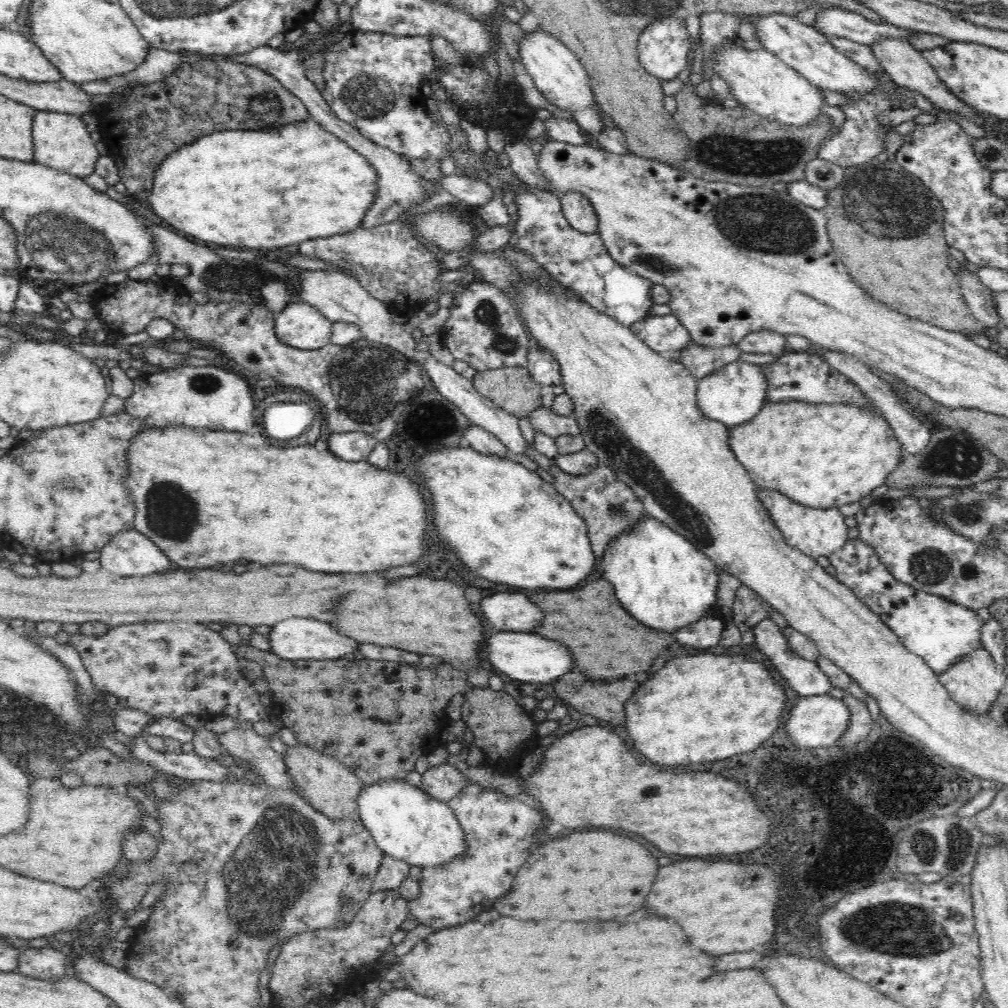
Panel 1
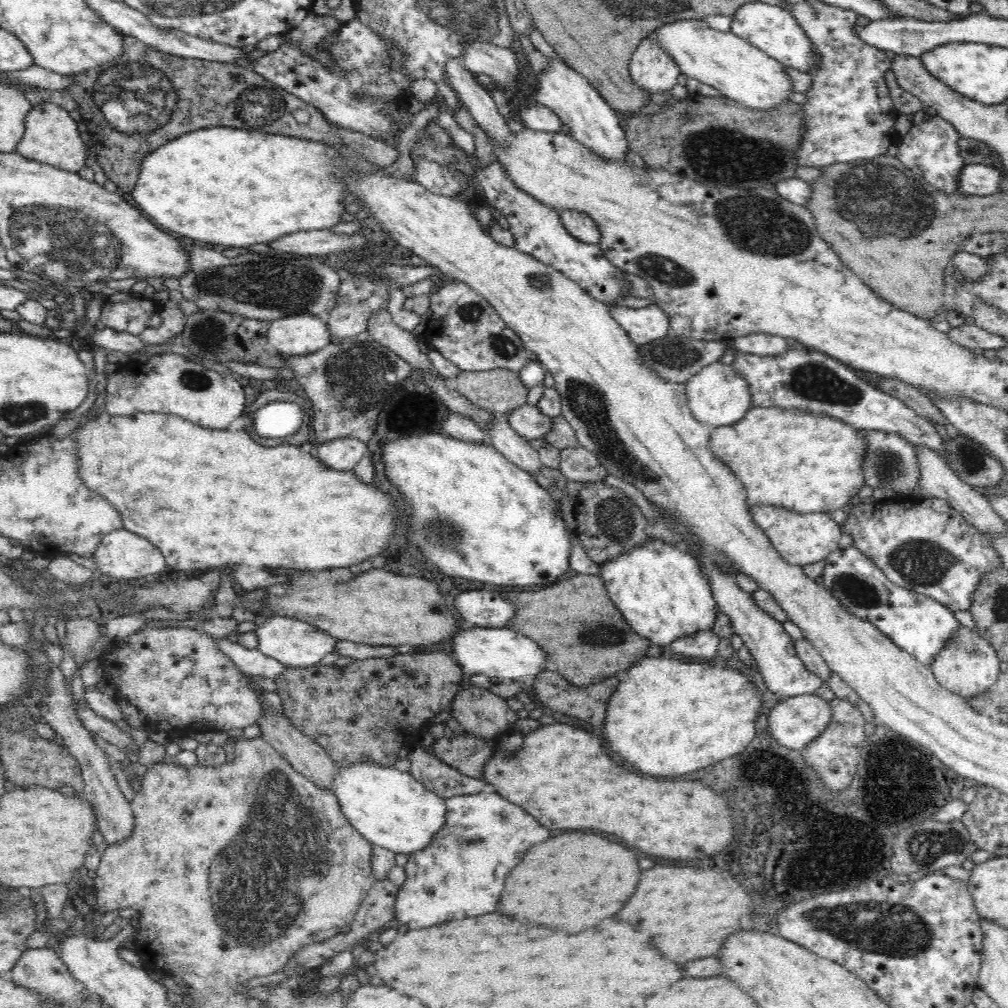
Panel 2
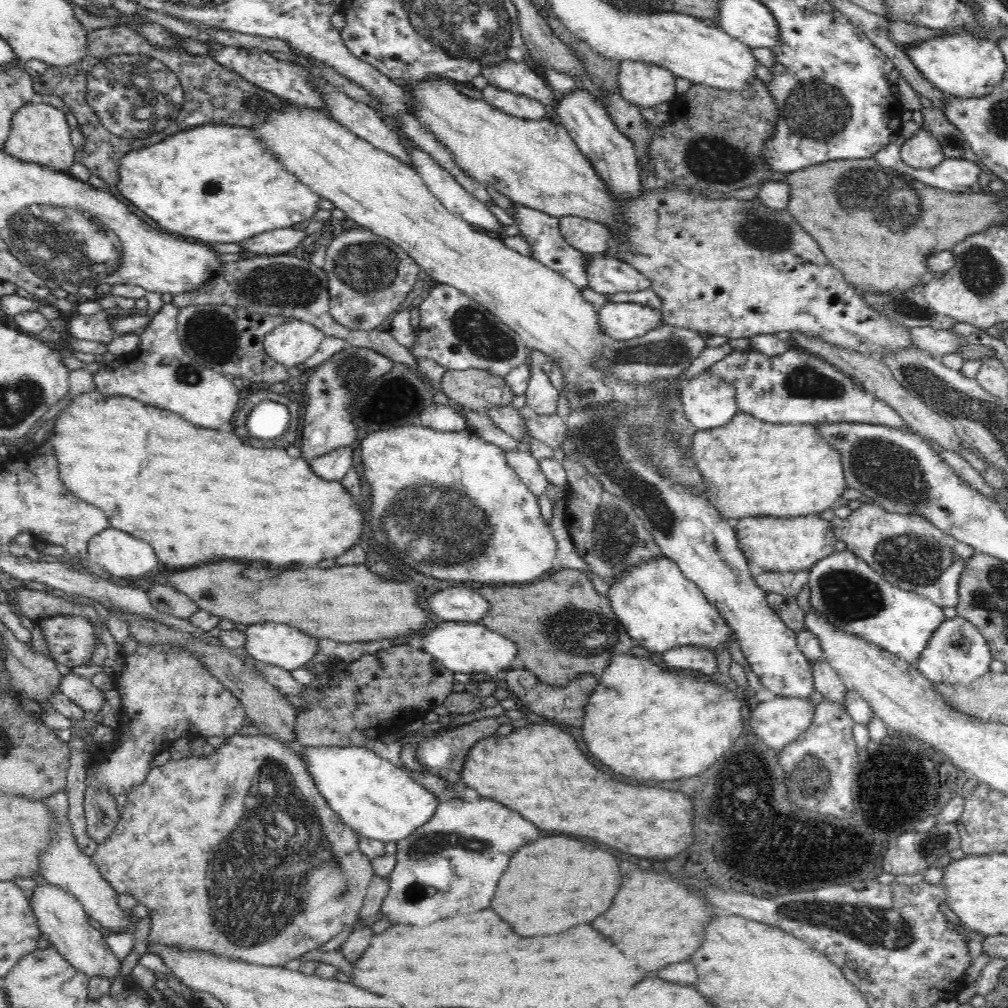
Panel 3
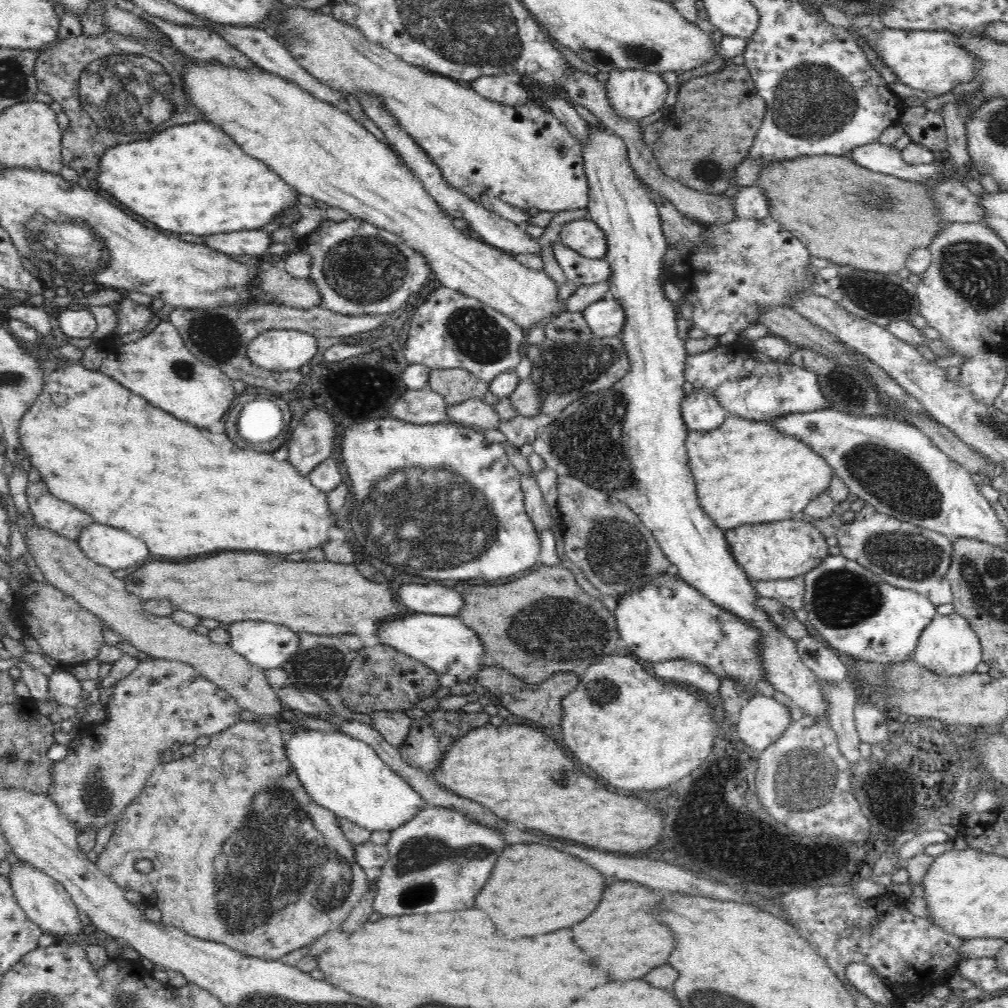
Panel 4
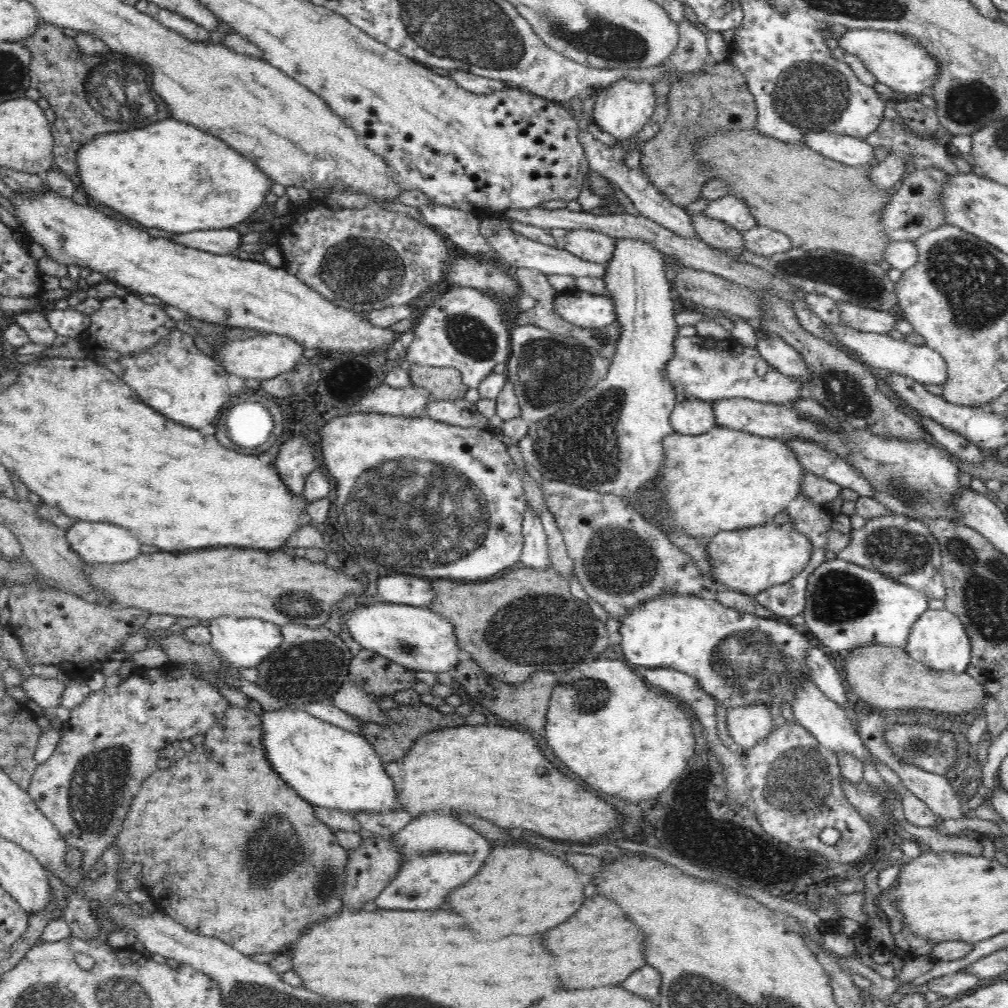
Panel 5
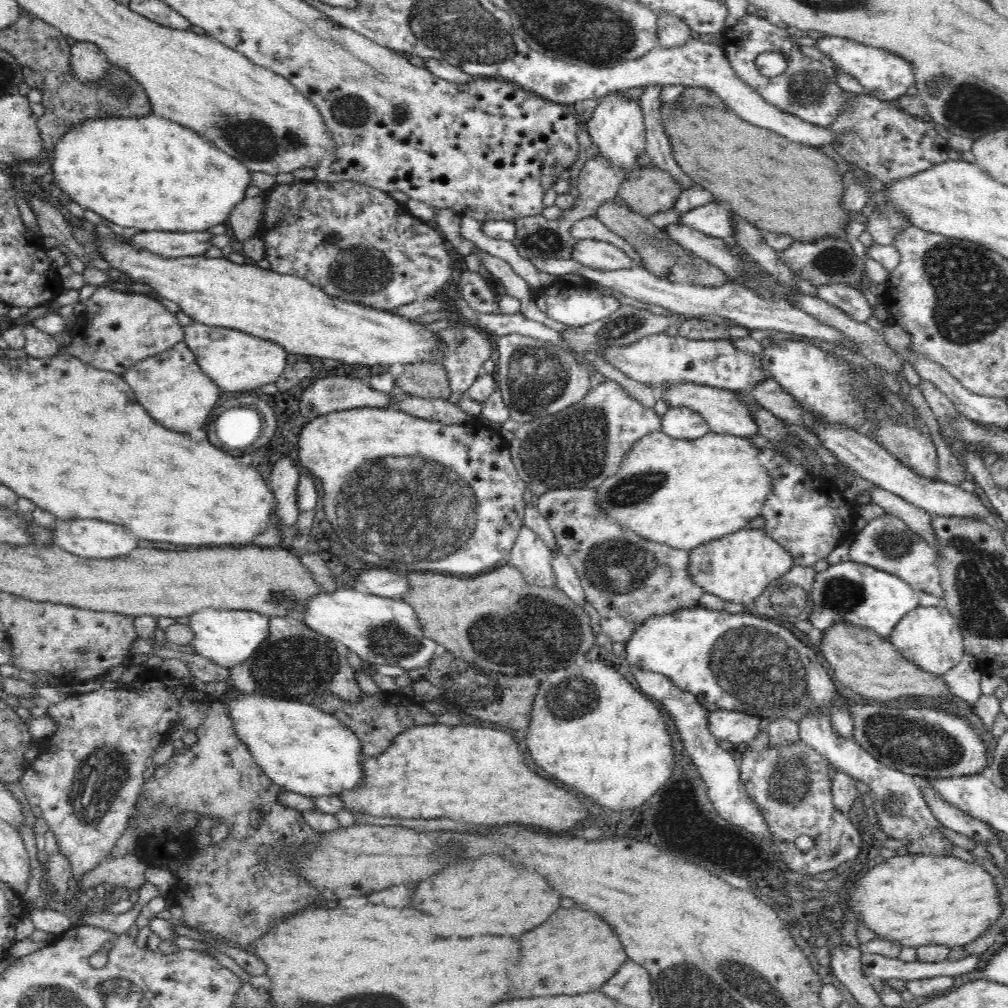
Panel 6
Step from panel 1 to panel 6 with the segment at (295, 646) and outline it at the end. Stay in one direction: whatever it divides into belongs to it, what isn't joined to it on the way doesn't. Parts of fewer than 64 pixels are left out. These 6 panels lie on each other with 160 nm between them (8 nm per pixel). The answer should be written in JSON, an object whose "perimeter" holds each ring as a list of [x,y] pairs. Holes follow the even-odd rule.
{"perimeter":[[[213,608],[197,610],[190,616],[189,628],[194,633],[194,639],[187,645],[193,648],[193,652],[196,654],[208,658],[220,666],[230,668],[244,662],[254,651],[260,648],[262,641],[270,636],[269,620],[270,617],[264,616],[256,611],[231,611]]]}

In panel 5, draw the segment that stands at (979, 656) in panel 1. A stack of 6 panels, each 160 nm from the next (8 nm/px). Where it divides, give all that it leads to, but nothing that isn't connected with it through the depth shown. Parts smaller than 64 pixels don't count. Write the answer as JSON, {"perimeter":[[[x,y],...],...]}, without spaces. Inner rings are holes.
{"perimeter":[[[926,609],[912,630],[905,646],[910,658],[929,666],[931,669],[948,673],[964,673],[971,663],[971,642],[969,633],[955,614],[948,609]]]}

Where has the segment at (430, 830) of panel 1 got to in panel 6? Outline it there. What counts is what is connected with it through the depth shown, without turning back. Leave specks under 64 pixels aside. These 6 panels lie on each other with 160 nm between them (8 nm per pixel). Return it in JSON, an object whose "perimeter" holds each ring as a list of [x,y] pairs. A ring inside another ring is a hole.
{"perimeter":[[[241,691],[236,696],[226,695],[222,701],[232,719],[237,737],[248,747],[254,760],[278,786],[308,798],[338,796],[344,789],[353,789],[362,779],[361,744],[359,738],[334,715],[313,704],[277,699]]]}

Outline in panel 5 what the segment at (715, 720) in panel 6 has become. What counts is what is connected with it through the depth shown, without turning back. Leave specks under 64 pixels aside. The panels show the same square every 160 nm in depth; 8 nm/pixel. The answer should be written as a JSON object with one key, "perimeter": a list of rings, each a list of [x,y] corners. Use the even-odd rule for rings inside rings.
{"perimeter":[[[768,704],[731,707],[726,714],[726,722],[733,740],[738,746],[744,746],[744,750],[766,738],[774,726]]]}

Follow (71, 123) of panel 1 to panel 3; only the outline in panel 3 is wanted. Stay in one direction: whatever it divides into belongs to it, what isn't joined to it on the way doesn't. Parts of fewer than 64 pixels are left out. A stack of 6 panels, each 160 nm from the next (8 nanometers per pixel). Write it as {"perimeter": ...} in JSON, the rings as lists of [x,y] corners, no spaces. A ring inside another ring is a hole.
{"perimeter":[[[39,100],[15,110],[8,142],[6,142],[3,151],[26,162],[35,162],[40,166],[49,166],[54,170],[68,172],[75,163],[75,148],[70,139],[70,125],[68,125],[64,110]]]}

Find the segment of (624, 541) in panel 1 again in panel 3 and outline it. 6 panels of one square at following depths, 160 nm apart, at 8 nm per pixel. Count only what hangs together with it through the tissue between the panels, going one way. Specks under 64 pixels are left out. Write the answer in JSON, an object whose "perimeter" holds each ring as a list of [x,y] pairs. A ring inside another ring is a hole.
{"perimeter":[[[666,557],[650,558],[648,562],[622,574],[618,582],[610,586],[607,596],[618,621],[626,628],[630,638],[635,644],[650,652],[662,654],[680,646],[697,646],[698,648],[703,646],[709,648],[714,654],[718,654],[718,650],[724,650],[728,647],[730,640],[736,639],[725,618],[705,597],[698,585],[686,578],[678,565]]]}

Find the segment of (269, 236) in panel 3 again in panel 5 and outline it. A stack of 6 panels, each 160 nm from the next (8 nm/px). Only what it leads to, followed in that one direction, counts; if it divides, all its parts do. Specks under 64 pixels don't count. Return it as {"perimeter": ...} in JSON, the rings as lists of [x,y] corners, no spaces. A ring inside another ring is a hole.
{"perimeter":[[[214,229],[189,233],[174,233],[169,239],[174,244],[210,252],[212,254],[236,254],[242,234],[235,229]]]}

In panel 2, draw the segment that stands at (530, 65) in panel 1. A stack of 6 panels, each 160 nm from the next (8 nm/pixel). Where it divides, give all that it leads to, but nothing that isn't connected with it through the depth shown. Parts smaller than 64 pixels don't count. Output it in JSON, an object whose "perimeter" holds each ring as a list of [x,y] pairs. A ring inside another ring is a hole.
{"perimeter":[[[563,59],[550,61],[547,73],[538,75],[539,89],[534,96],[538,104],[547,106],[557,114],[566,132],[577,142],[605,160],[625,162],[629,145],[616,111],[604,100],[597,88],[594,88],[577,70],[563,62]]]}

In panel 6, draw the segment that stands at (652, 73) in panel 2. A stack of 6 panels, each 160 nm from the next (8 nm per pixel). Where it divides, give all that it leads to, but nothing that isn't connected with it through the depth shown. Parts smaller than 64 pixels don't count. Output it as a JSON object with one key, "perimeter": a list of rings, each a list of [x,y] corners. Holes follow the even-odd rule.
{"perimeter":[[[611,93],[600,100],[586,129],[592,143],[598,147],[600,158],[605,158],[609,164],[621,168],[623,172],[631,172],[639,167],[638,158],[646,149],[645,118],[638,100],[622,97],[618,93]]]}

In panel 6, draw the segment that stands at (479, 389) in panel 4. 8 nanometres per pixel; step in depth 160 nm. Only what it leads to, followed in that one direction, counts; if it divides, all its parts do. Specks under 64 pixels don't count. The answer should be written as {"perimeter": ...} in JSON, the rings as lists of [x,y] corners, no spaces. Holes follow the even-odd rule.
{"perimeter":[[[418,362],[404,365],[404,372],[396,376],[396,385],[418,398],[447,399],[452,392],[442,364]]]}

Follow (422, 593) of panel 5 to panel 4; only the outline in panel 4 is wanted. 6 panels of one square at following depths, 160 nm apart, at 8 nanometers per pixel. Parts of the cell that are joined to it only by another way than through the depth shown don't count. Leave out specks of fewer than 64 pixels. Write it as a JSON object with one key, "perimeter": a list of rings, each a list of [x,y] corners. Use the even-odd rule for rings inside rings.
{"perimeter":[[[402,584],[395,594],[410,612],[457,616],[464,599],[440,584]]]}

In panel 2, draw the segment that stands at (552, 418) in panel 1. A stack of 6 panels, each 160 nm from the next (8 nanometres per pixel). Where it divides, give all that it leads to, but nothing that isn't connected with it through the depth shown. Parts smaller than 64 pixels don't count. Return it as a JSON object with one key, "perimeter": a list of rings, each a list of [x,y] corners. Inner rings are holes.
{"perimeter":[[[524,404],[520,408],[504,416],[520,436],[526,440],[543,438],[552,427],[552,418],[540,413],[538,406]]]}

